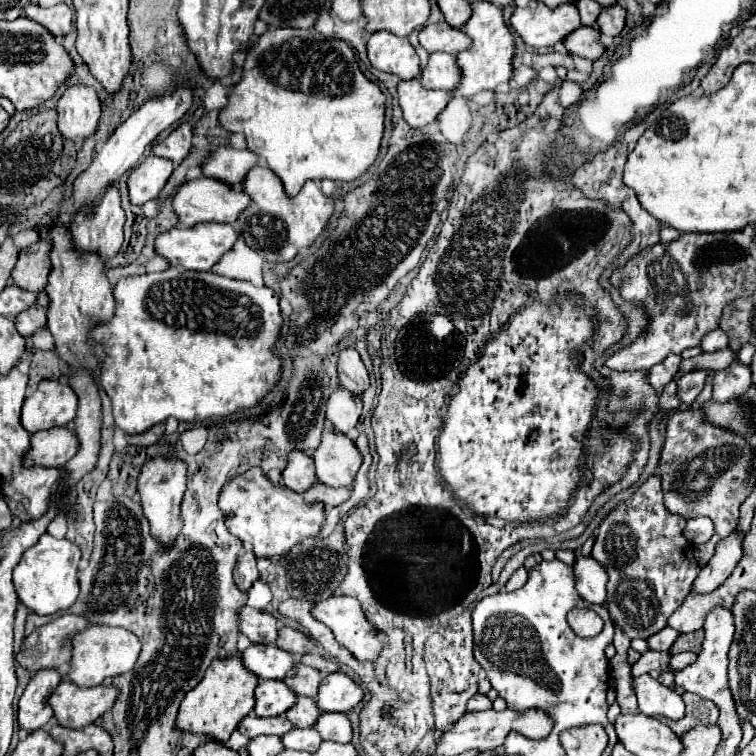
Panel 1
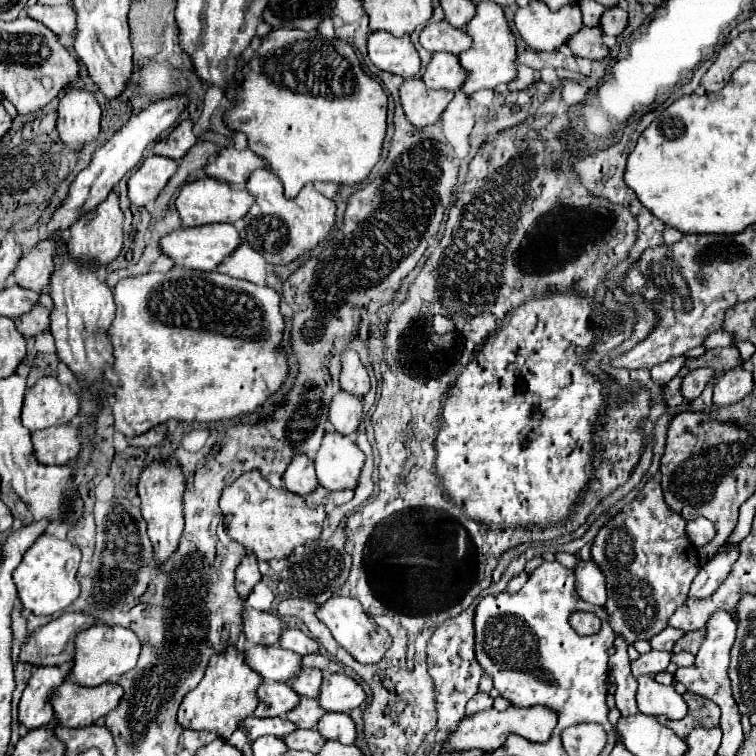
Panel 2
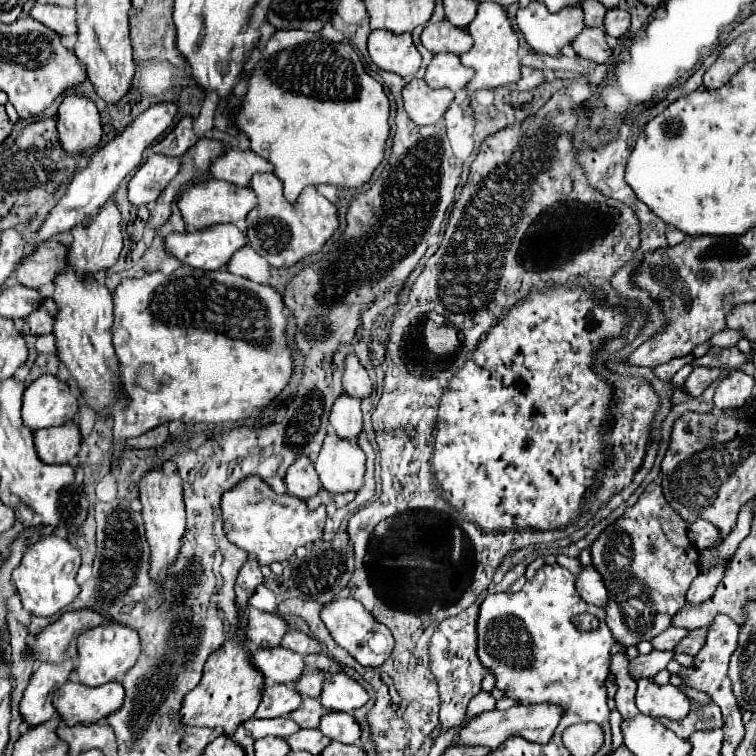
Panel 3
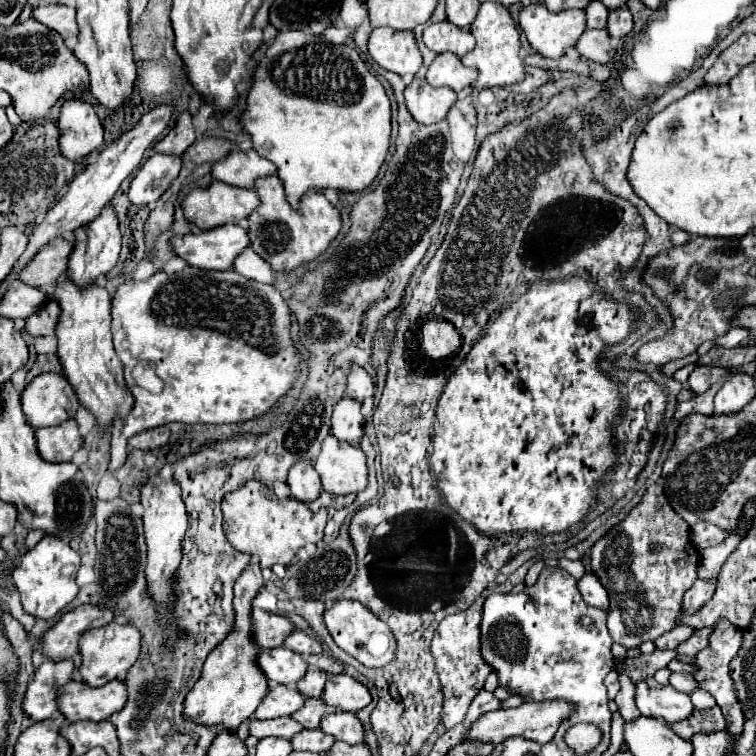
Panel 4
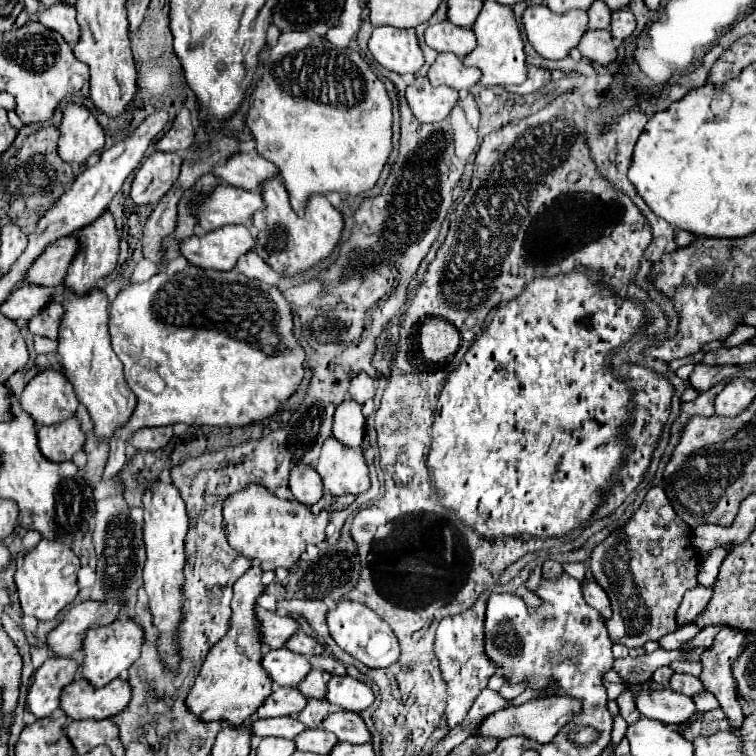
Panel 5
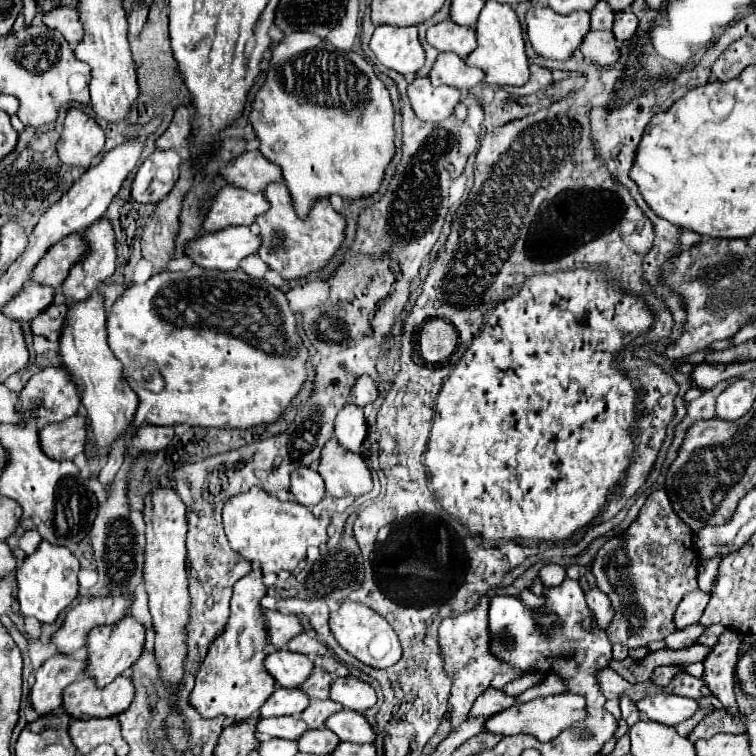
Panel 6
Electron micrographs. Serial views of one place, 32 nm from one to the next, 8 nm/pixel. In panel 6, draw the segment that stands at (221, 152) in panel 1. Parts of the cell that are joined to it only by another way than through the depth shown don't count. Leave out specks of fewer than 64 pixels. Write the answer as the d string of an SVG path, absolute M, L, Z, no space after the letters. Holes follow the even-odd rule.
M258 150L236 156L224 168L220 168L218 174L228 184L244 188L248 192L262 192L264 186L268 186L268 182L282 180L280 168L270 160L266 160Z

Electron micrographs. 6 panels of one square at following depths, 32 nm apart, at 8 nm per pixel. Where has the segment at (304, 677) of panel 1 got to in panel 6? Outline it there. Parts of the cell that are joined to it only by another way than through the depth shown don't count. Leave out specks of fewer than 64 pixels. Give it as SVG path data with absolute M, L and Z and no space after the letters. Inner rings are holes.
M316 668L306 682L300 686L300 690L308 696L308 698L320 698L326 700L328 698L328 684L332 682L332 676L320 668Z

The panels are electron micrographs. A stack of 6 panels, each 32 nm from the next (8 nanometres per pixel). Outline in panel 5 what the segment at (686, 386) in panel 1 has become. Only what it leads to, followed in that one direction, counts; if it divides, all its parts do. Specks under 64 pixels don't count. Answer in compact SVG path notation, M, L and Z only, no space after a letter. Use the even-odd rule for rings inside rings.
M696 364L694 372L690 374L688 382L696 392L706 392L712 388L716 382L736 378L740 374L738 366L708 366L708 364Z

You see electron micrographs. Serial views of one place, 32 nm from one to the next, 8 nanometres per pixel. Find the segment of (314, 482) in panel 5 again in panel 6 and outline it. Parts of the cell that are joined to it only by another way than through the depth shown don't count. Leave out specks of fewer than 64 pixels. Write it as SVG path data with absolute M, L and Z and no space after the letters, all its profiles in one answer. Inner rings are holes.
M300 466L290 474L290 492L296 502L312 508L324 498L324 482L312 468Z

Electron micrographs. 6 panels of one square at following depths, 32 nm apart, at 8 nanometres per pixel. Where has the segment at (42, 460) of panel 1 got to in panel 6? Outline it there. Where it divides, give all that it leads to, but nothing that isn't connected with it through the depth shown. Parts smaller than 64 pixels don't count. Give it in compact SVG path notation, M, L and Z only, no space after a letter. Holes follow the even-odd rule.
M72 416L60 424L46 424L40 428L40 448L52 460L72 460L84 452L86 428L82 416Z

